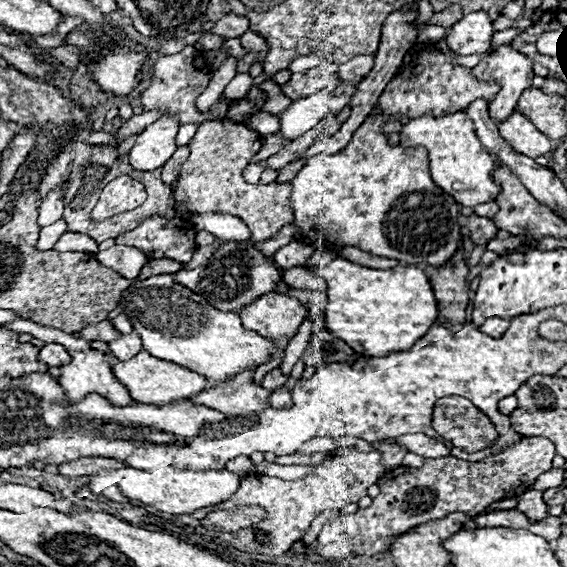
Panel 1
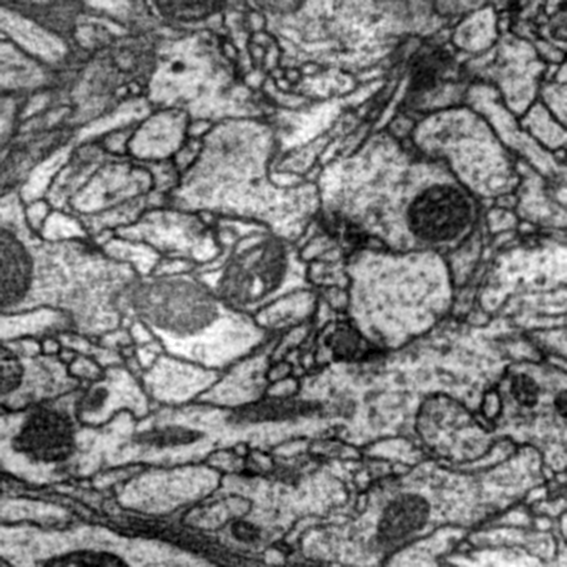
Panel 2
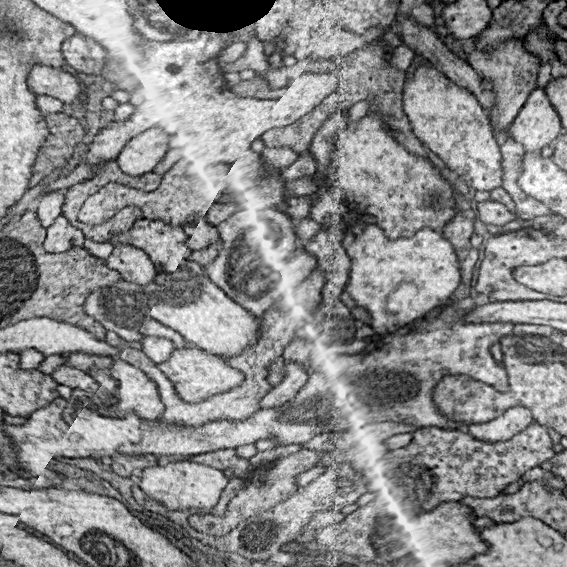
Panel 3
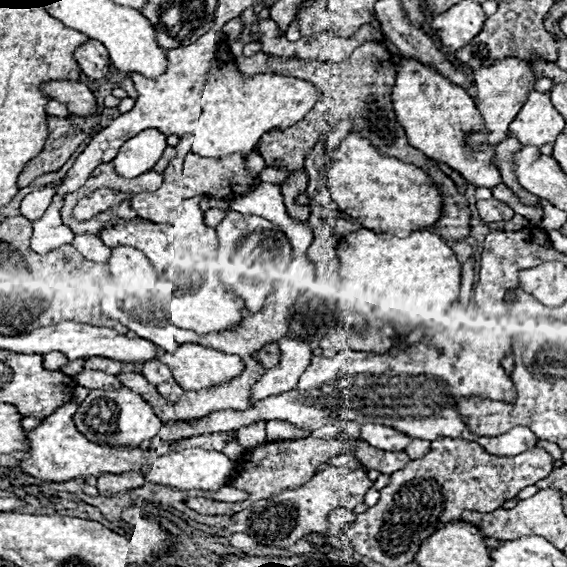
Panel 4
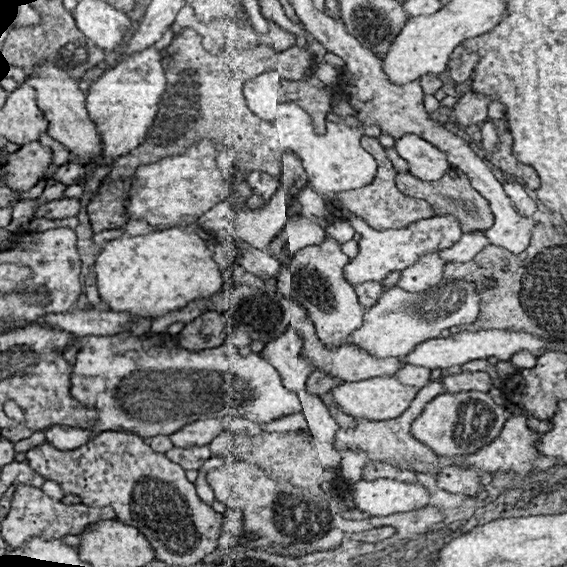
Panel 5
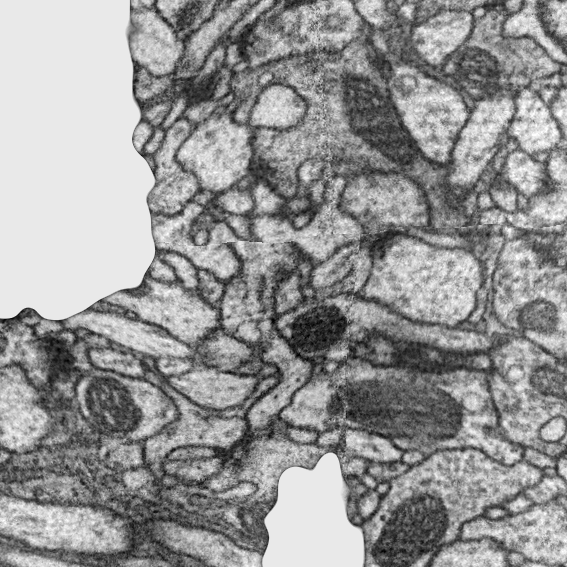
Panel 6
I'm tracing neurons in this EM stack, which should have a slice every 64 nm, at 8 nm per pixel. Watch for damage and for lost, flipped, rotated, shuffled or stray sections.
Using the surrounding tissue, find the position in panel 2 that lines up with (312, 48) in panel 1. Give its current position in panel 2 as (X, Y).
(322, 56)

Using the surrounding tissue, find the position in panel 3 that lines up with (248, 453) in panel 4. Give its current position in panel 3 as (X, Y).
(241, 468)

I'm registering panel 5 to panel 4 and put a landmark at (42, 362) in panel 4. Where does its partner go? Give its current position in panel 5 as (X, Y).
(534, 363)

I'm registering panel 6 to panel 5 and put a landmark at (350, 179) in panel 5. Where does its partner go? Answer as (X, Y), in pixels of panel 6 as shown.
(202, 165)

